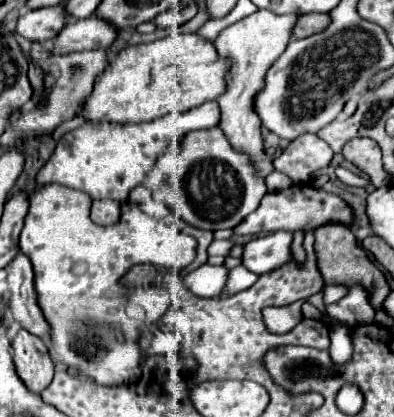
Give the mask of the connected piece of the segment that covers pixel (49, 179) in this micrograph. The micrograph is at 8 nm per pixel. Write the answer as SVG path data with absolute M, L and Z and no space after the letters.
M216 101L188 109L188 113L170 113L156 121L140 125L82 125L66 133L54 149L52 159L40 169L38 183L64 183L70 189L88 193L92 199L116 199L126 201L130 189L140 185L146 173L154 167L156 157L166 149L170 141L180 141L188 131L208 129L220 123L220 109Z

